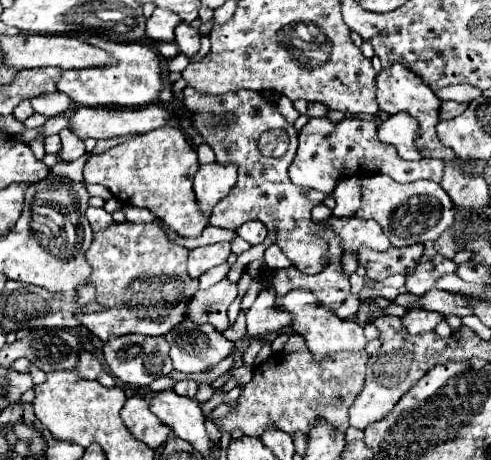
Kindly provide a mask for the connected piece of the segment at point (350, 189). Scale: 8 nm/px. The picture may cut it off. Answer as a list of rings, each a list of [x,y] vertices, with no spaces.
[[[354,175],[354,177],[348,177],[348,179],[342,179],[336,189],[334,189],[334,201],[336,201],[336,207],[332,211],[332,217],[352,217],[356,215],[356,211],[360,209],[360,183],[362,183],[362,177]]]

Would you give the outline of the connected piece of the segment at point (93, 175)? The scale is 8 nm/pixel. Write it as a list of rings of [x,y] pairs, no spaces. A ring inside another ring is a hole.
[[[164,125],[150,133],[130,137],[100,155],[92,155],[84,165],[84,179],[88,183],[100,183],[108,187],[110,193],[124,205],[150,209],[178,235],[198,237],[208,221],[204,219],[204,215],[200,215],[192,191],[196,169],[196,151],[190,147],[184,131]]]

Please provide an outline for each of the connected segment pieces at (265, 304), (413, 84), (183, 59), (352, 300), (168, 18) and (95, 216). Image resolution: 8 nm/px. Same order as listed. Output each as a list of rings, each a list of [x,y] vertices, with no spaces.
[[[266,291],[258,295],[254,305],[248,309],[246,317],[248,317],[248,329],[244,339],[256,339],[268,331],[278,331],[292,323],[290,313],[276,309],[272,303],[272,295],[268,295]]]
[[[392,63],[388,69],[382,69],[376,75],[376,103],[378,103],[380,111],[386,111],[386,113],[402,111],[402,113],[408,113],[410,117],[414,117],[420,123],[420,139],[418,139],[418,143],[420,143],[420,149],[424,151],[424,157],[434,157],[434,159],[442,159],[442,161],[456,159],[456,153],[450,147],[444,147],[442,141],[436,135],[440,99],[410,69],[406,69],[400,63]]]
[[[179,53],[179,55],[175,56],[168,62],[168,70],[170,72],[178,72],[181,73],[190,63],[190,59],[186,57],[184,54]]]
[[[350,295],[334,313],[338,317],[354,317],[356,311],[358,311],[358,307],[360,307],[360,297],[358,295]]]
[[[154,9],[152,17],[146,21],[146,35],[156,41],[174,41],[174,29],[182,19],[170,9]]]
[[[88,207],[88,209],[86,209],[86,217],[88,217],[94,233],[104,231],[104,229],[108,229],[108,227],[114,223],[110,213],[106,213],[104,209],[96,209],[96,207]]]

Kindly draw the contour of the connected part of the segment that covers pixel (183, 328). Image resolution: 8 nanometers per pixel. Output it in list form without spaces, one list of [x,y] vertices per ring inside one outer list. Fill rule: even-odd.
[[[190,319],[178,323],[164,337],[170,343],[174,369],[182,373],[198,373],[208,365],[220,363],[234,351],[234,343],[224,339],[222,333],[212,331],[208,323],[196,325]]]

